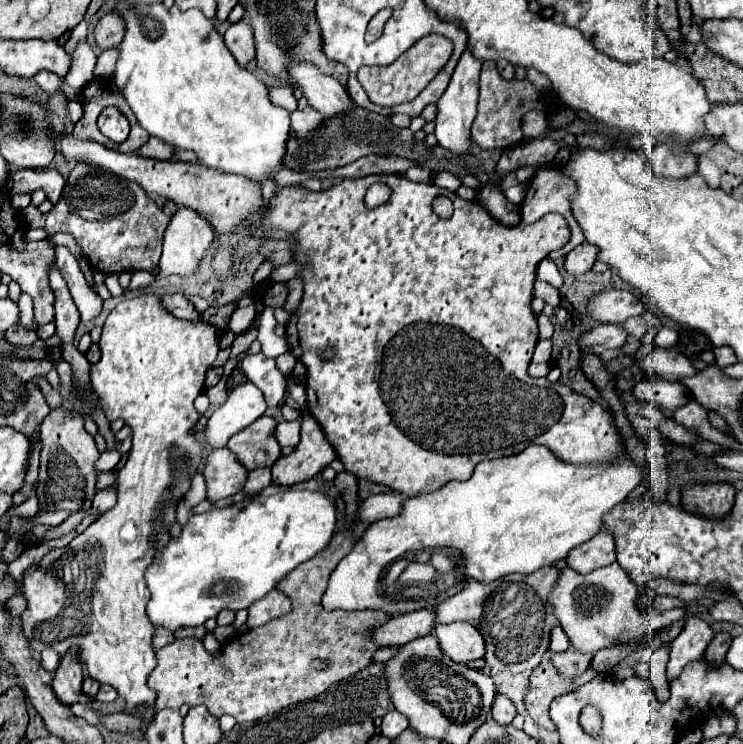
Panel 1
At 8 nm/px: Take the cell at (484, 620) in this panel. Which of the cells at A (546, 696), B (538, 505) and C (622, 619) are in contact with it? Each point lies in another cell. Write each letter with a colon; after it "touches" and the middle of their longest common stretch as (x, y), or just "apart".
A: touches (541, 661)
B: touches (509, 574)
C: touches (553, 588)

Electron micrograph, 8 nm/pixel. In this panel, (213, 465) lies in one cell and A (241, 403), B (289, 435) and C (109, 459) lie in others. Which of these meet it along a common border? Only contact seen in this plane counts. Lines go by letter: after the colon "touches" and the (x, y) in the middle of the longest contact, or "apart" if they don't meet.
A: touches (218, 448)
B: apart
C: apart

